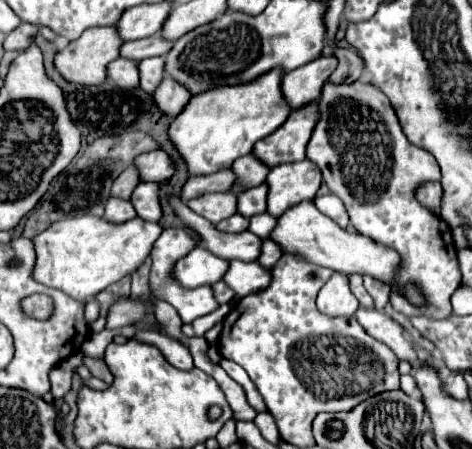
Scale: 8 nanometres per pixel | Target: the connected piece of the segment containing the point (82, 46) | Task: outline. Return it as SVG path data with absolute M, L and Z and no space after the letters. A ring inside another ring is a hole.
M89 28L85 30L85 34L81 34L79 40L69 42L63 50L59 50L55 54L55 68L59 70L59 74L73 84L83 84L83 86L95 86L105 82L107 74L107 64L115 58L119 58L119 48L121 48L123 40L117 36L115 28Z

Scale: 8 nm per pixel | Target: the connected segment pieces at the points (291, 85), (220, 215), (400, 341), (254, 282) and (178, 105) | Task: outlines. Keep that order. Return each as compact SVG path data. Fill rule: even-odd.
M321 56L283 76L281 90L291 110L299 110L321 96L321 84L331 76L337 62L333 56Z
M225 192L225 194L205 194L201 198L193 198L187 202L187 206L195 214L207 218L211 224L219 224L221 220L235 214L235 202L237 198Z
M359 308L355 318L365 328L365 332L369 336L373 336L375 340L387 344L399 360L405 360L409 364L415 364L419 360L413 342L405 336L403 326L397 324L393 318L389 318L385 312Z
M231 262L223 282L235 292L237 298L243 298L269 286L269 270L261 270L257 262Z
M165 78L153 92L155 106L167 116L177 116L183 110L185 102L189 102L189 98L189 92L183 86L177 86L173 78Z

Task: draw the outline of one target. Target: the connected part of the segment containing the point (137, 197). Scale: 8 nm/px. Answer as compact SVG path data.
M141 182L133 194L131 204L141 220L157 222L161 218L161 204L159 204L159 184L155 182Z

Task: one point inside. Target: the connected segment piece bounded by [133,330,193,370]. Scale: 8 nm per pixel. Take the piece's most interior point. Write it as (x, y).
(175, 352)

